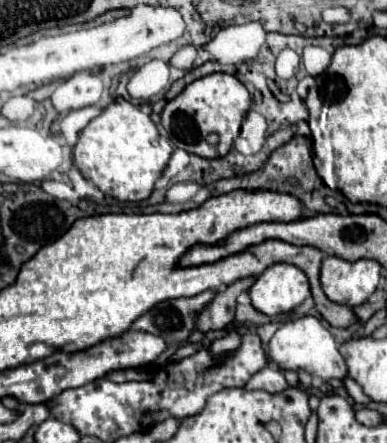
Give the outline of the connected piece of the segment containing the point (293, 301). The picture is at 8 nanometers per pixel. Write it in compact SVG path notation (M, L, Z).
M273 264L261 276L257 276L257 282L251 286L249 296L259 312L275 316L291 312L303 304L311 292L303 270L293 264Z

